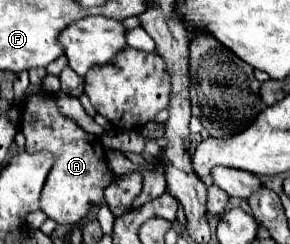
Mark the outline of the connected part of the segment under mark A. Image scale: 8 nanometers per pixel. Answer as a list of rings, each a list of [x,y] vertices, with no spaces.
[[[48,95],[28,97],[22,107],[20,131],[26,137],[28,153],[50,151],[52,155],[56,155],[56,163],[40,195],[40,211],[44,211],[48,219],[56,221],[58,225],[80,223],[92,207],[102,203],[104,189],[114,179],[114,173],[110,171],[104,159],[104,147],[100,139],[96,135],[86,133],[72,119],[60,115],[54,105],[54,99]]]

